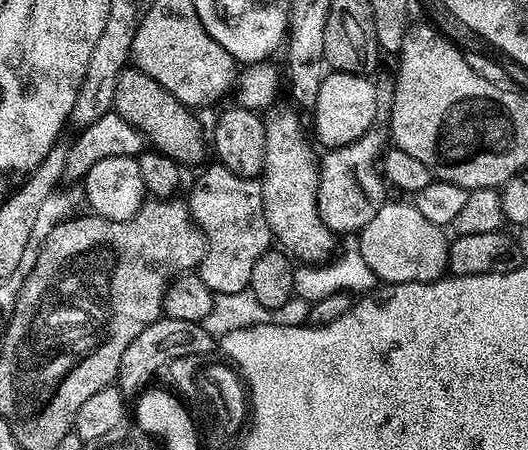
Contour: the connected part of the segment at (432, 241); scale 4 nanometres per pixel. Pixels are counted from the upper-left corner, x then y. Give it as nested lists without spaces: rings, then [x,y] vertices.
[[[385,201],[382,209],[358,233],[362,258],[374,269],[381,284],[432,283],[448,271],[448,244],[445,232],[426,221],[411,203]]]

